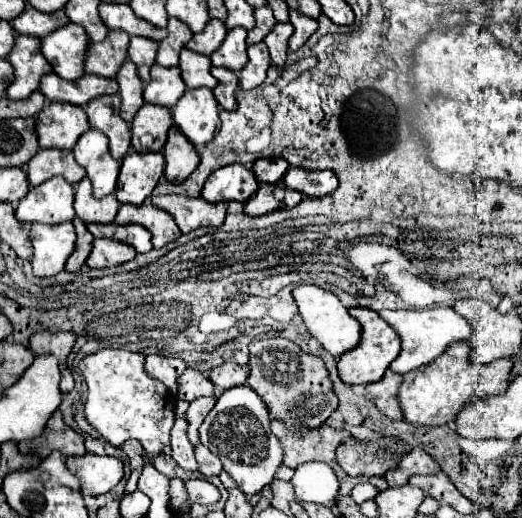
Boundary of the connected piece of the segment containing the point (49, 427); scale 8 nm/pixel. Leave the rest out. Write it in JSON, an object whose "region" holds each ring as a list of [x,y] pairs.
{"region":[[[60,409],[54,411],[54,415],[48,419],[44,433],[38,439],[18,443],[18,449],[22,453],[38,453],[40,459],[48,457],[54,449],[62,451],[62,455],[84,455],[84,437],[70,429],[60,415]]]}

